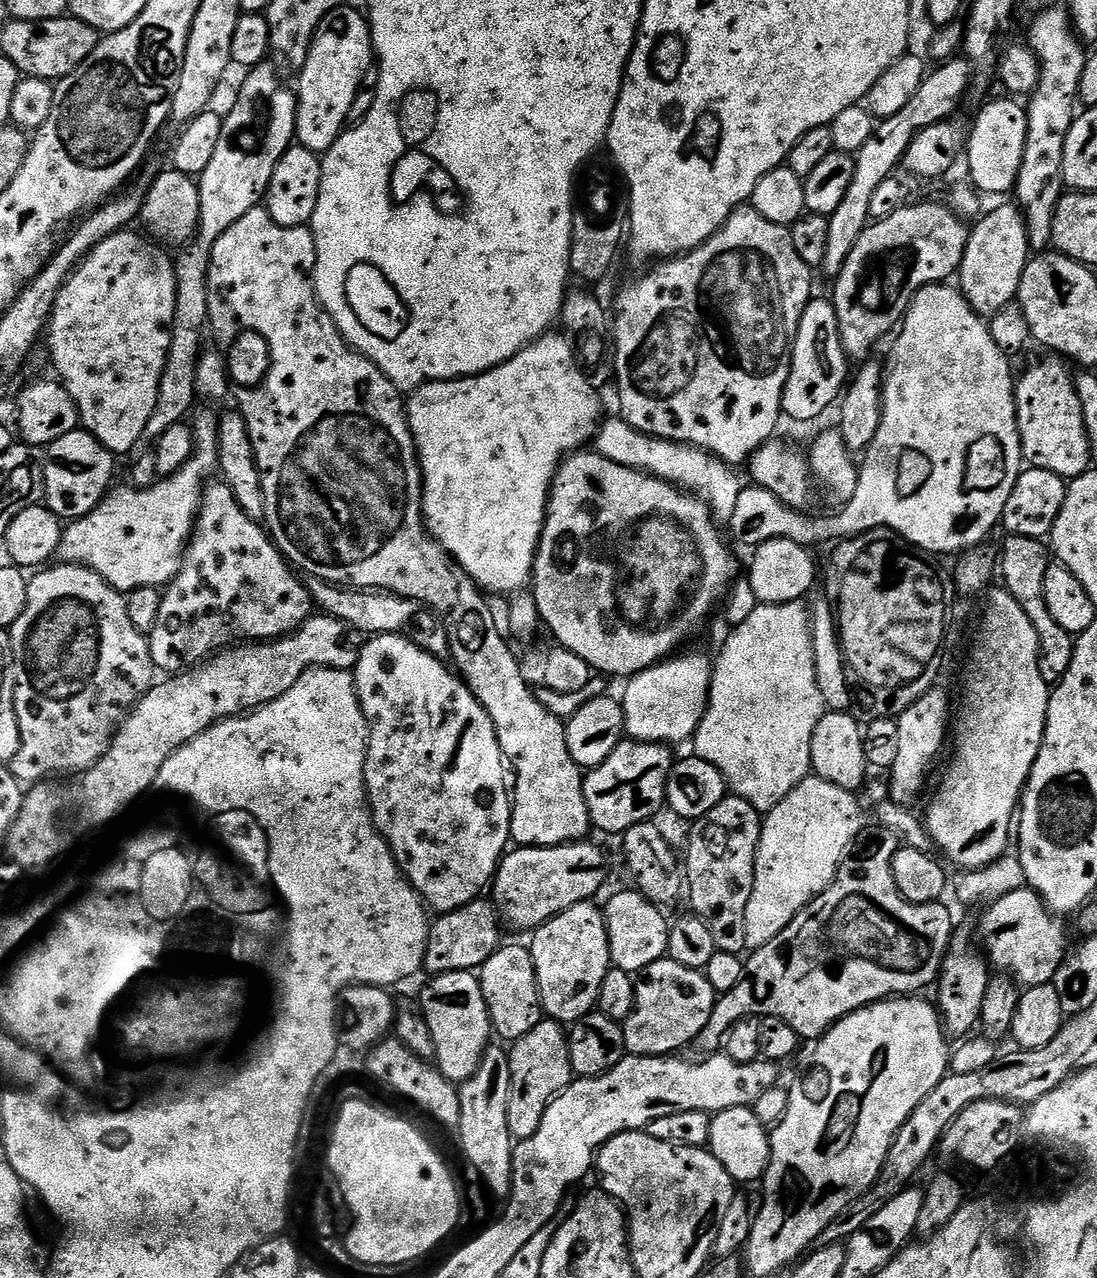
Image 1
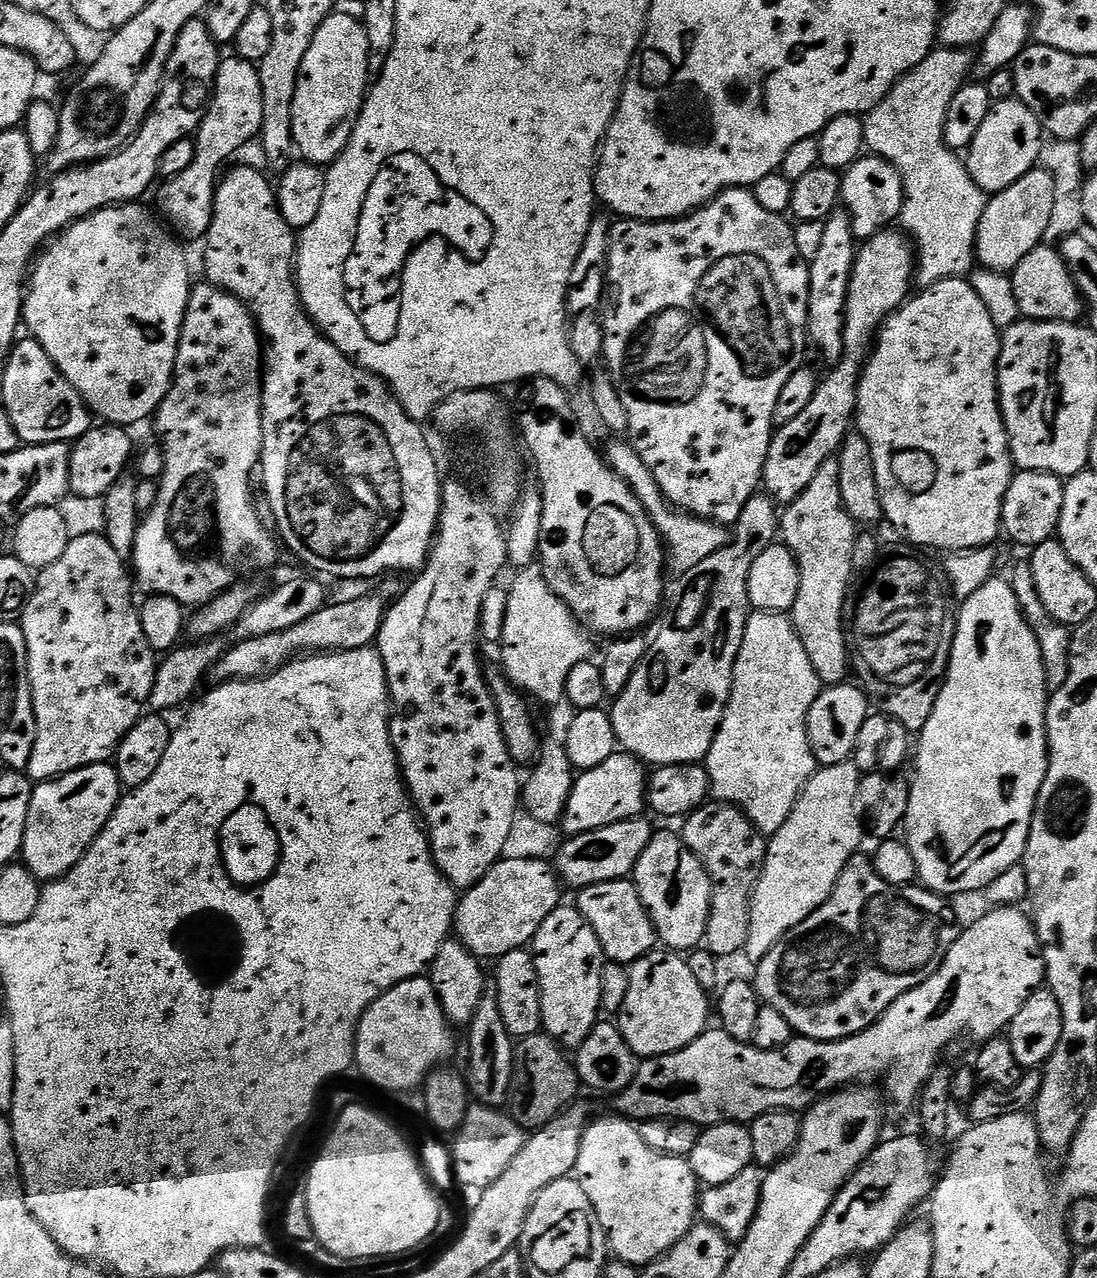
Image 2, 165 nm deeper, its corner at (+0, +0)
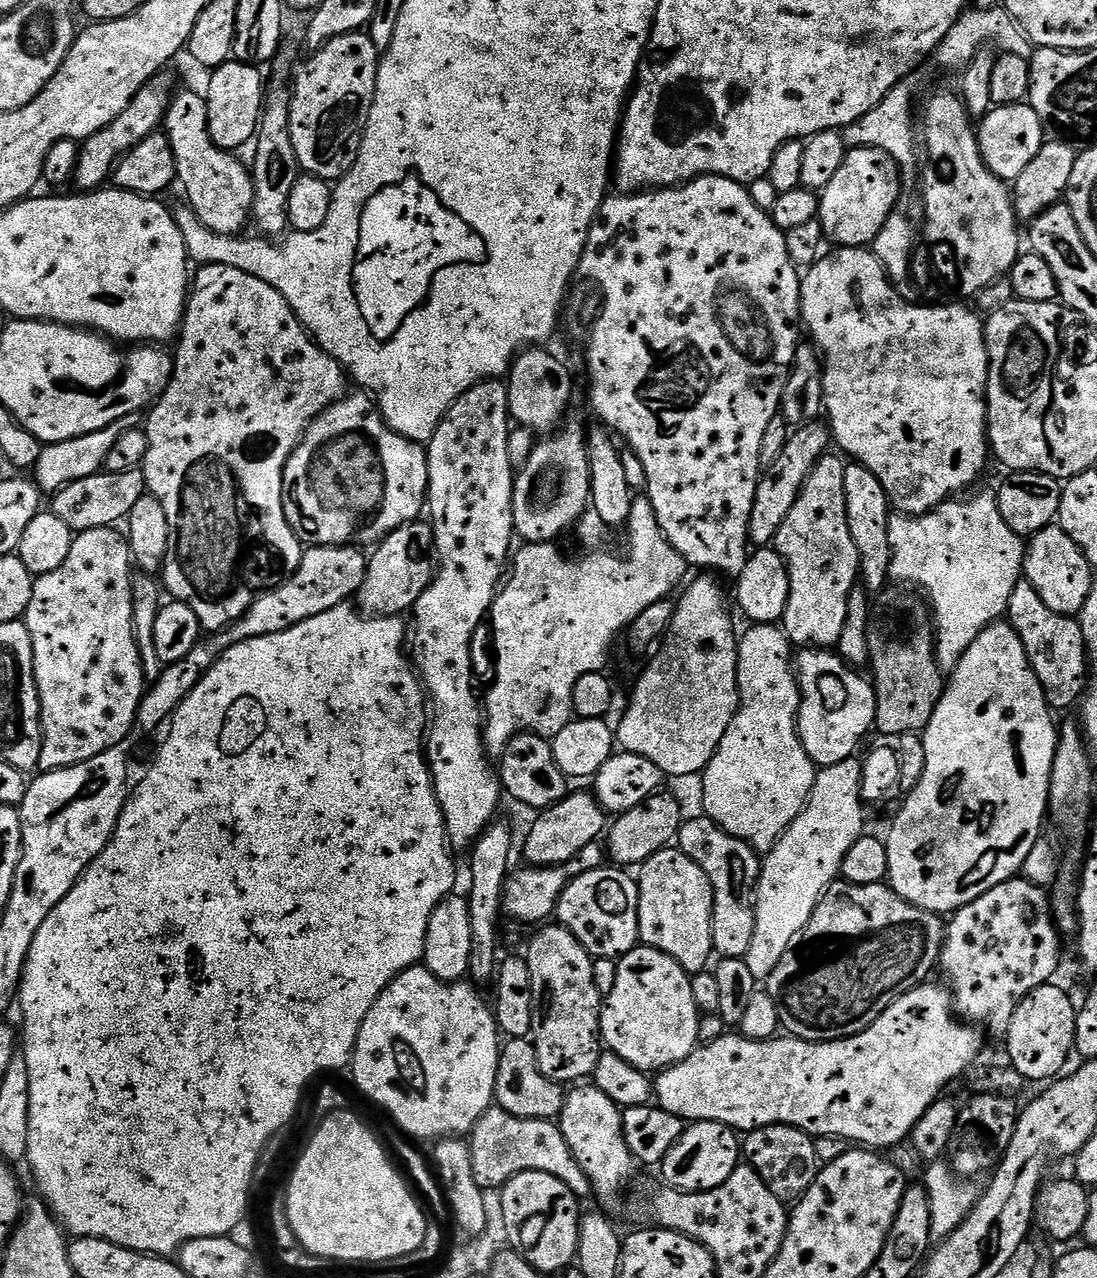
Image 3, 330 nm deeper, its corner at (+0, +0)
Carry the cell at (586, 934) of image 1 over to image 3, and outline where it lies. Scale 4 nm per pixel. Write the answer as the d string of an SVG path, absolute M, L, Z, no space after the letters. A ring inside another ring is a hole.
M563 926L541 927L536 937L528 944L526 959L530 966L532 979L532 1007L534 1009L534 1043L538 1066L546 1078L561 1086L572 1086L593 1075L602 1055L600 1035L600 1010L602 997L598 986L594 986L594 960L589 956L578 938Z

